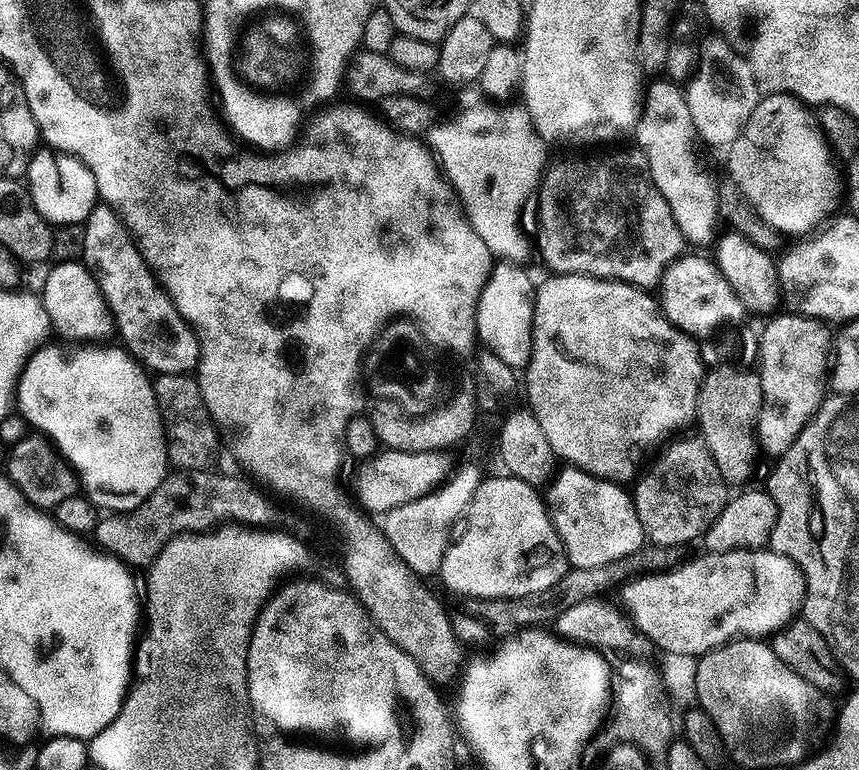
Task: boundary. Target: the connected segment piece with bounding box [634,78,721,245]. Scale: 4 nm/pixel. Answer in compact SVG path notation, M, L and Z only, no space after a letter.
M656 78L652 85L647 85L640 106L640 120L636 124L634 139L637 140L650 166L650 176L654 186L666 198L666 206L670 206L670 214L674 214L674 222L678 222L678 230L682 230L685 241L692 244L711 245L717 239L716 224L721 223L718 208L718 184L708 173L704 160L700 157L701 141L696 135L694 118L690 118L690 106L686 102L684 92L667 78Z

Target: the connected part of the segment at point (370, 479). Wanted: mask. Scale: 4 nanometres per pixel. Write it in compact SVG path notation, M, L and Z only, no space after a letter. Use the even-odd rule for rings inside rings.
M381 450L375 456L363 461L359 465L360 473L356 476L356 496L359 507L365 513L383 514L394 510L398 506L406 506L406 502L414 502L426 494L430 494L434 489L440 487L445 480L451 477L454 465L447 451L443 452L389 452Z

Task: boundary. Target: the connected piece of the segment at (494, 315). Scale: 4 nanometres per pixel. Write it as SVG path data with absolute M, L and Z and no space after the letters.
M511 262L497 263L478 298L476 311L476 335L479 343L515 370L527 369L532 357L536 288L526 269L527 267Z

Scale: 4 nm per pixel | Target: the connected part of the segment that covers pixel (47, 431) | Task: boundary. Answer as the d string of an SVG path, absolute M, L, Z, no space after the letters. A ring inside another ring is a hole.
M80 346L69 356L60 348L39 348L24 363L14 404L29 429L47 436L56 451L71 464L79 487L97 509L109 508L109 513L115 514L137 508L169 475L170 465L164 424L160 421L149 373L123 347L104 347L108 346Z

